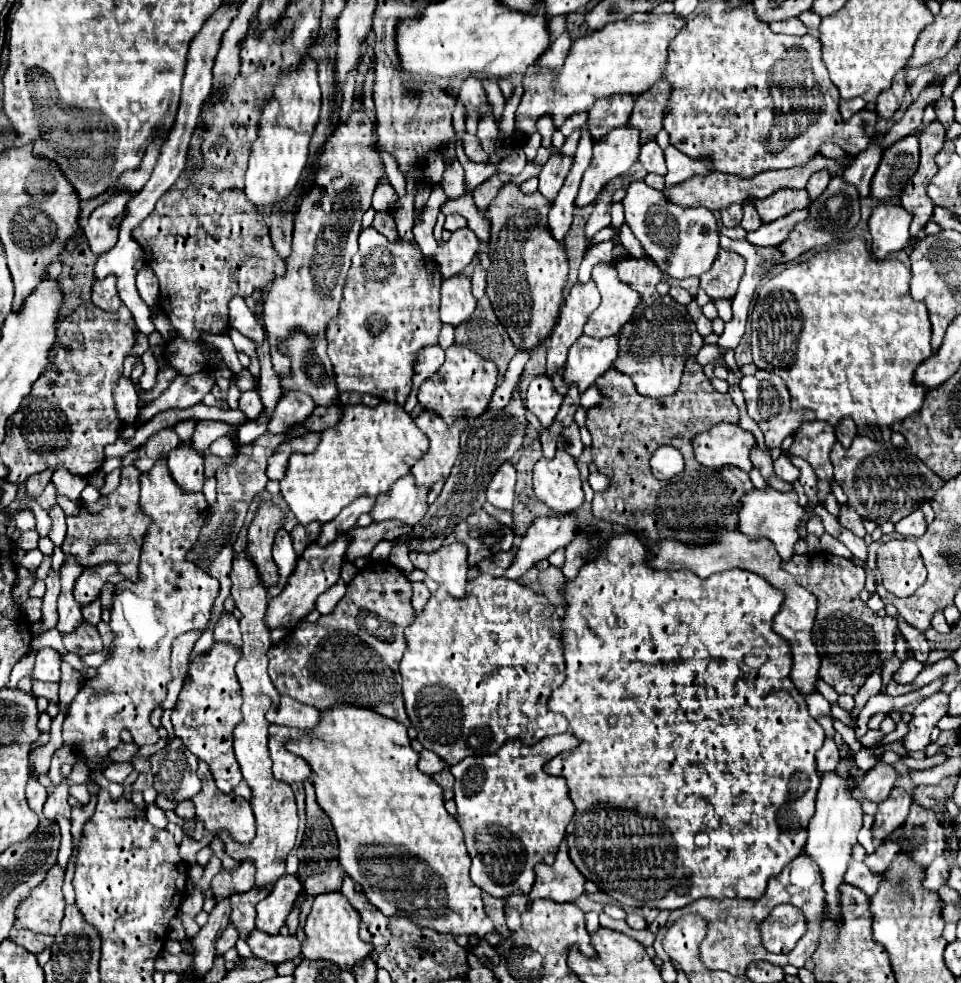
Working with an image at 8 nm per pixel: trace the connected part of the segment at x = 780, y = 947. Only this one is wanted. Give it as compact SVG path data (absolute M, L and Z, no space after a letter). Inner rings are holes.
M788 904L776 906L768 918L760 922L760 934L768 952L786 954L804 934L804 914Z

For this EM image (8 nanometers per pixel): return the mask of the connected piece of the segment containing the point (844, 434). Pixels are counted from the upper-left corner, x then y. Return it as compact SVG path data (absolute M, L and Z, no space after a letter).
M844 418L838 426L836 426L836 438L844 448L850 448L852 440L856 438L856 424L848 418Z

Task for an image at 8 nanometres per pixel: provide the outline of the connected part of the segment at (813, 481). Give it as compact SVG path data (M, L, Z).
M785 455L789 458L794 466L800 468L800 484L804 486L804 492L810 500L810 506L808 506L808 512L812 512L816 506L818 506L818 476L814 472L814 468L802 460L802 458L792 455Z

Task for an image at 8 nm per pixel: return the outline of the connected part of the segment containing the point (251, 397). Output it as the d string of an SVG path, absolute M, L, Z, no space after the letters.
M256 390L252 392L242 392L239 398L239 409L246 414L250 420L256 419L263 409L262 400Z

